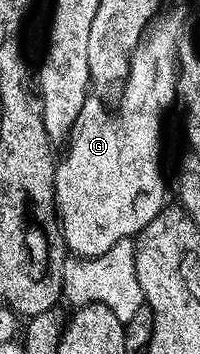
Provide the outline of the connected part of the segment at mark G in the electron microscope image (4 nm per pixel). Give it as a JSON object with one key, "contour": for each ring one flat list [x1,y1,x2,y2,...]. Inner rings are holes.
{"contour":[[115,79,110,101,102,96,90,94,79,111,78,118,72,125,64,156,56,163,55,192,58,211,62,216,64,232,62,236,65,247,80,258,101,256,114,246,115,242,139,235,140,231,165,209,166,186,162,176,162,134,148,134,146,138,132,138,132,144,124,144,124,152,120,154,120,120,116,124,116,113,121,105,122,96,127,89,123,79]]}

